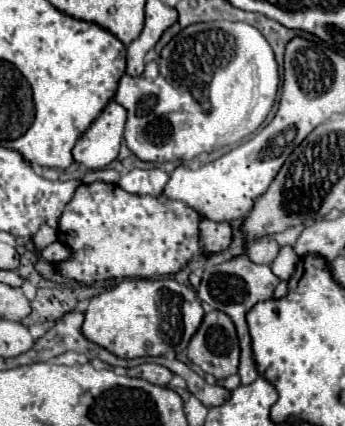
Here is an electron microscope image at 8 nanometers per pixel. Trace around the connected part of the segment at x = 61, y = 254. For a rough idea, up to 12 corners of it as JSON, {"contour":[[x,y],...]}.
{"contour":[[54,242],[40,254],[48,264],[72,258],[72,248]]}

